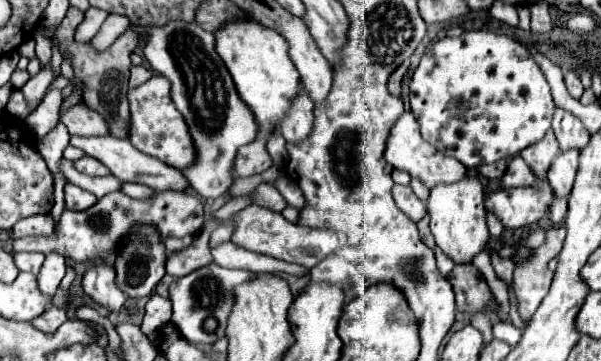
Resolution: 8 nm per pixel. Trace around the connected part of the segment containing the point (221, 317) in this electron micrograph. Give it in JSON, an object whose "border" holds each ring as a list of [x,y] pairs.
{"border":[[[210,263],[198,271],[192,271],[186,277],[176,279],[170,285],[172,301],[172,323],[178,331],[194,345],[212,345],[226,335],[226,321],[234,307],[234,287],[240,283],[252,281],[256,275],[244,269],[226,269]]]}

